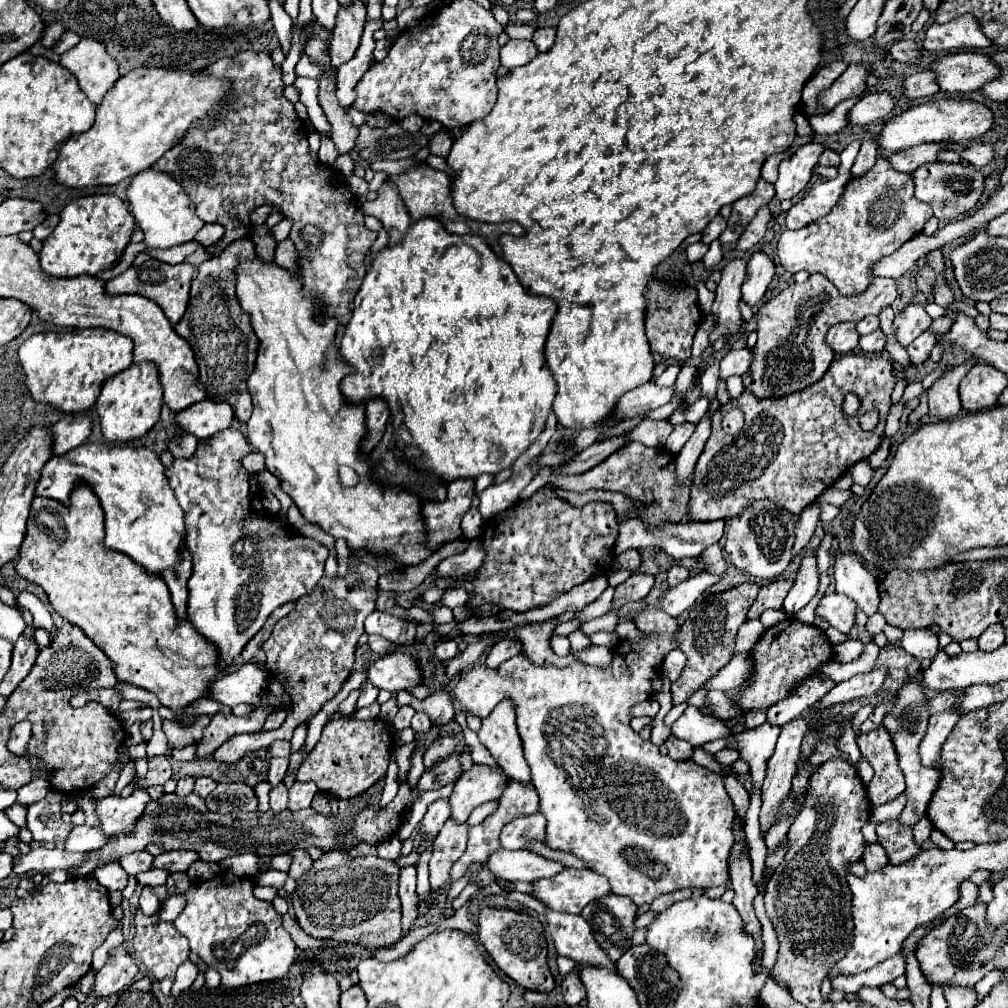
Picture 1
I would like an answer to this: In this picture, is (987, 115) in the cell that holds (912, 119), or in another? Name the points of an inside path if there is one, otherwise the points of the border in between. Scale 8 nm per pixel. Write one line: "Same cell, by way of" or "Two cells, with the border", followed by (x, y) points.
Same cell, by way of (918, 126), (958, 116)

